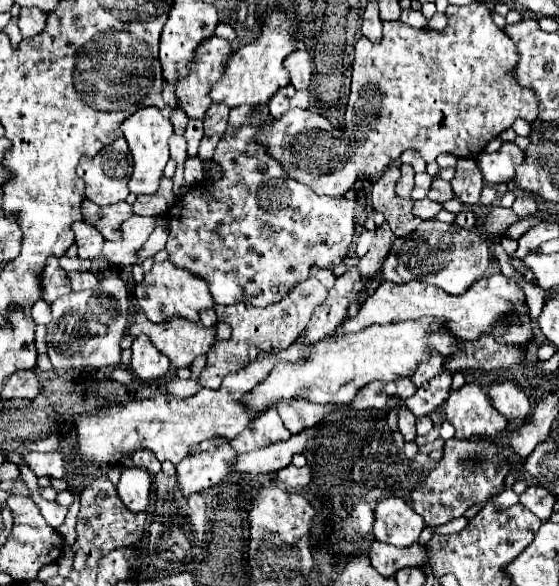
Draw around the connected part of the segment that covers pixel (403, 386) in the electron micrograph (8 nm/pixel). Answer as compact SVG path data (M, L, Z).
M401 378L395 382L398 397L403 401L411 397L417 390L409 378Z

